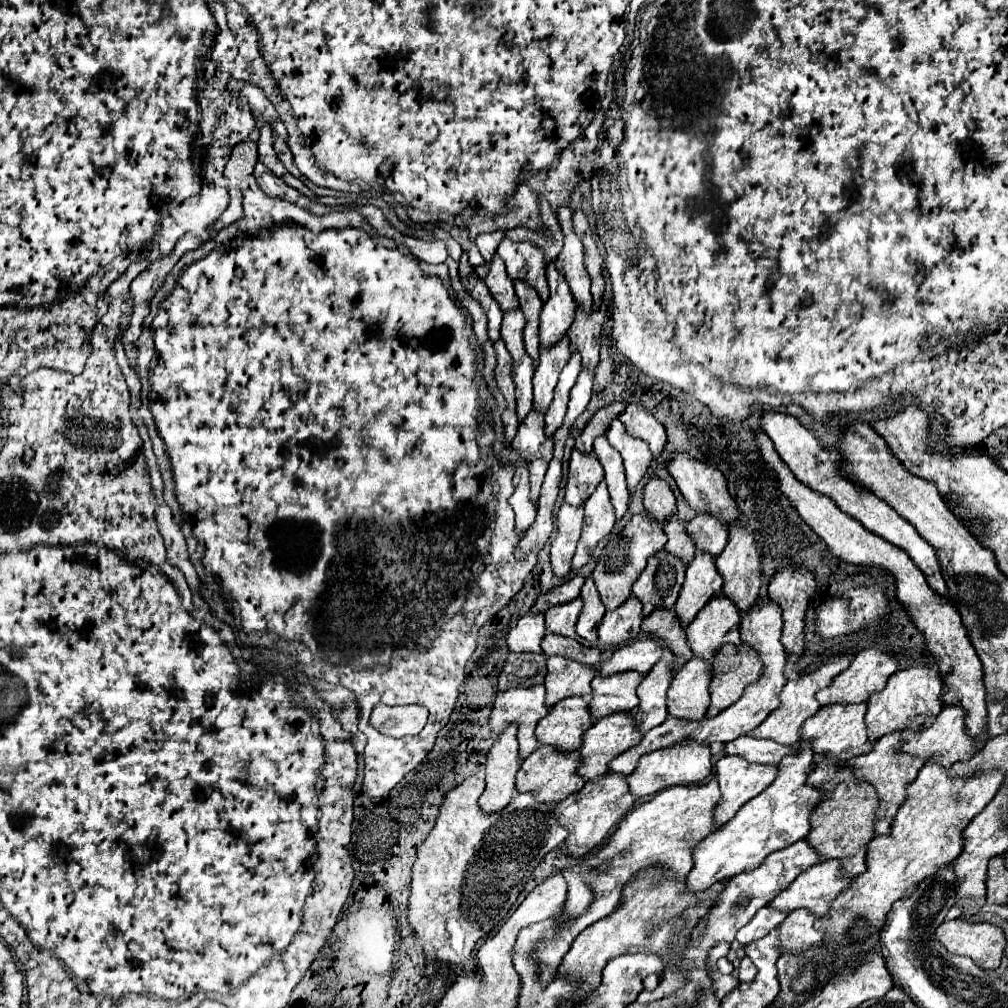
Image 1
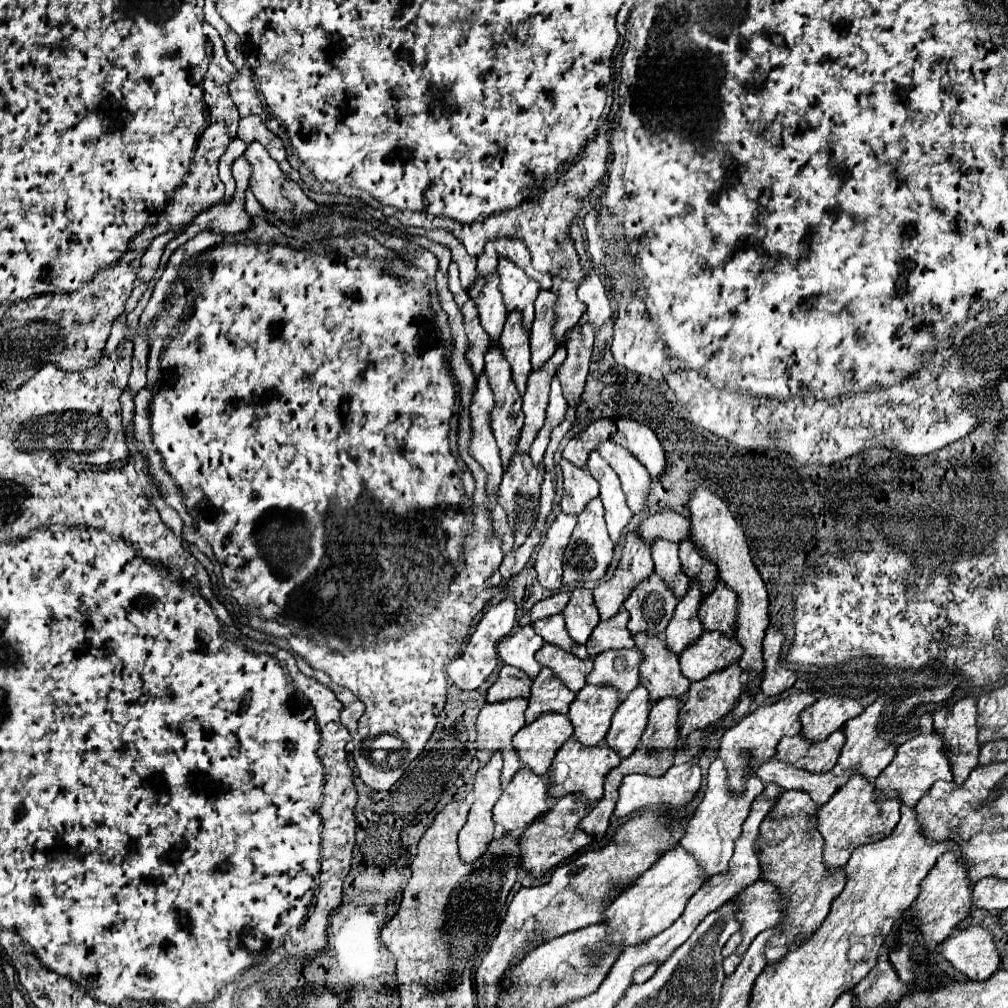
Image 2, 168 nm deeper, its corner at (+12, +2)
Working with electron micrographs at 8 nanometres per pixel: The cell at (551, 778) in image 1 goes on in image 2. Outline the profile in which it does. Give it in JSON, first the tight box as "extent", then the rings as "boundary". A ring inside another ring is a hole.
{"extent":[493,768,555,832],"boundary":[[[521,768],[503,788],[493,808],[493,822],[505,832],[523,832],[553,808],[555,802],[547,796],[547,788],[547,776],[535,776],[529,768]]]}

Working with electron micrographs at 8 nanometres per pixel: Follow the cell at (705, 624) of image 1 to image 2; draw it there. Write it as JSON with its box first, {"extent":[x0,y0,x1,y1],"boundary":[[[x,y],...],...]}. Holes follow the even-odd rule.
{"extent":[679,632,743,682],"boundary":[[[703,632],[701,638],[687,646],[687,650],[679,656],[681,672],[691,682],[705,680],[703,676],[729,668],[741,658],[741,654],[743,648],[735,640],[725,638],[719,632]]]}

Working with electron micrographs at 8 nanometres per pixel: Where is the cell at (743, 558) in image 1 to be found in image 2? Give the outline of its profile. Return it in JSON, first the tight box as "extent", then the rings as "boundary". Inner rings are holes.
{"extent":[699,582,737,638],"boundary":[[[717,582],[715,592],[709,594],[699,608],[699,620],[703,622],[705,632],[721,632],[733,638],[735,608],[737,608],[735,592],[723,588],[723,582]]]}

